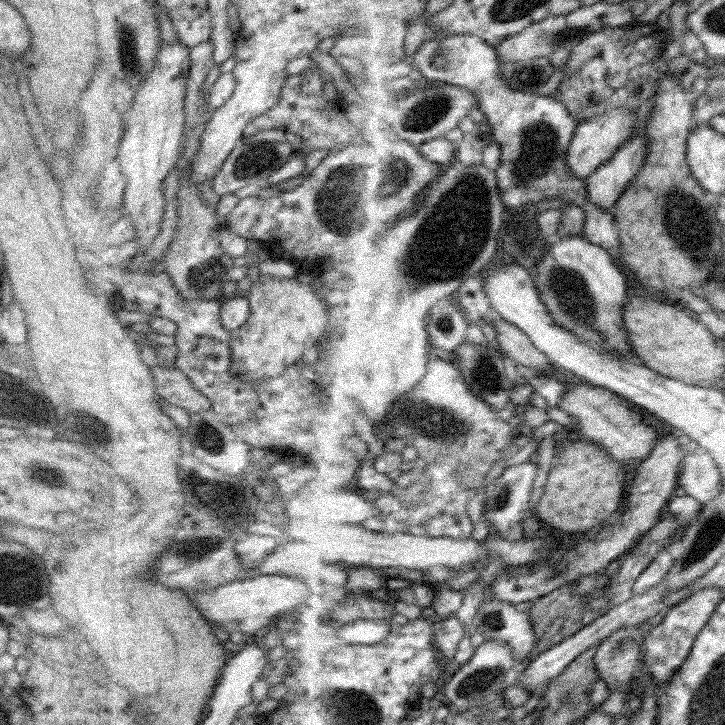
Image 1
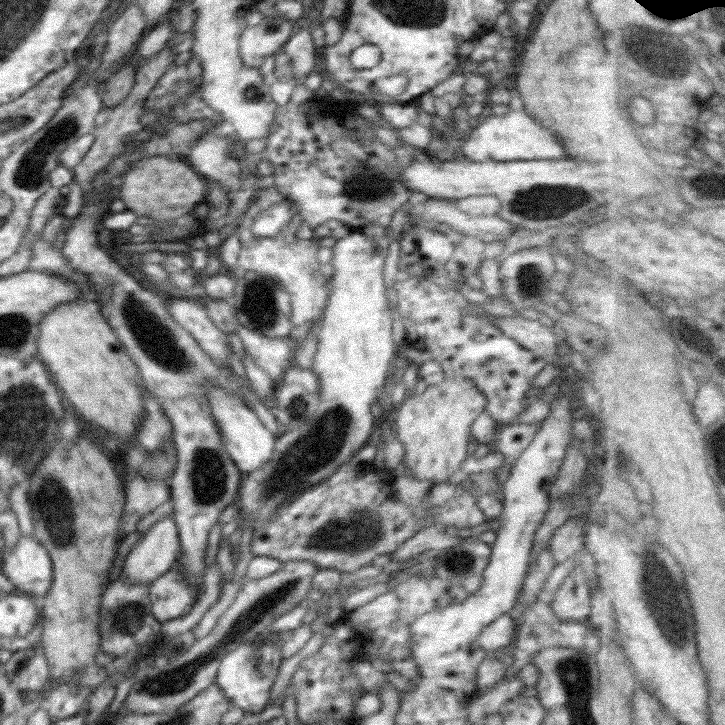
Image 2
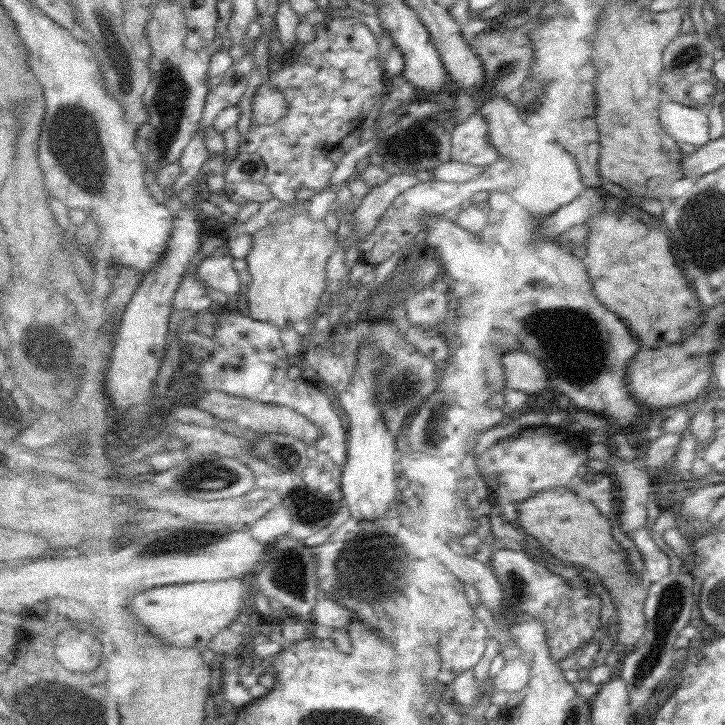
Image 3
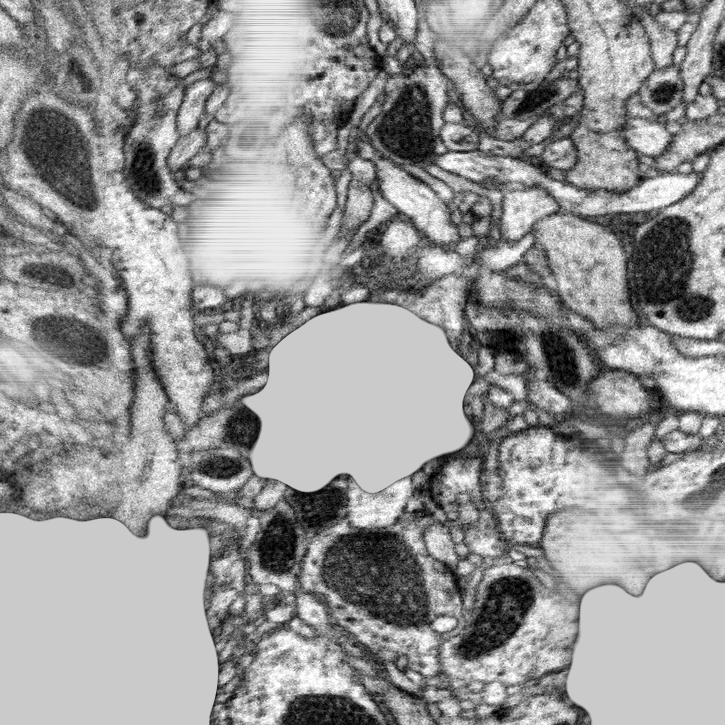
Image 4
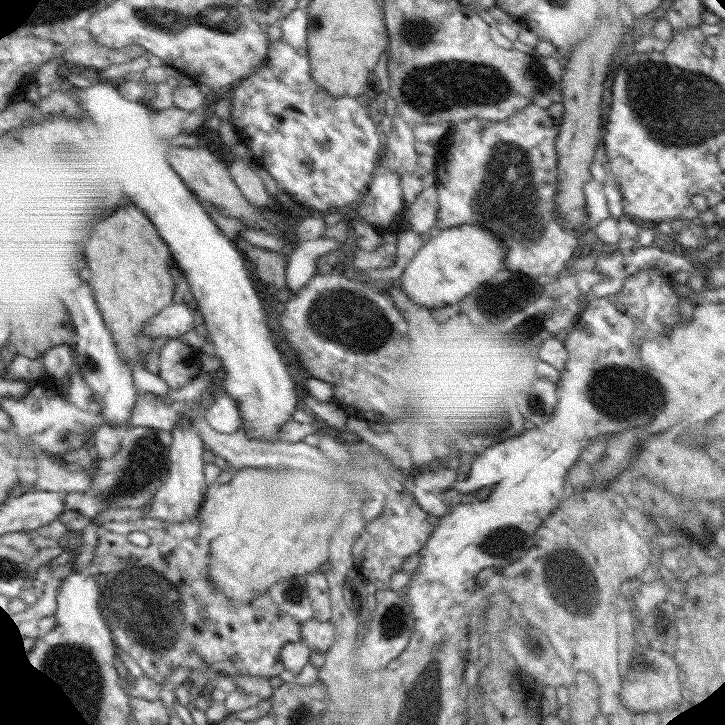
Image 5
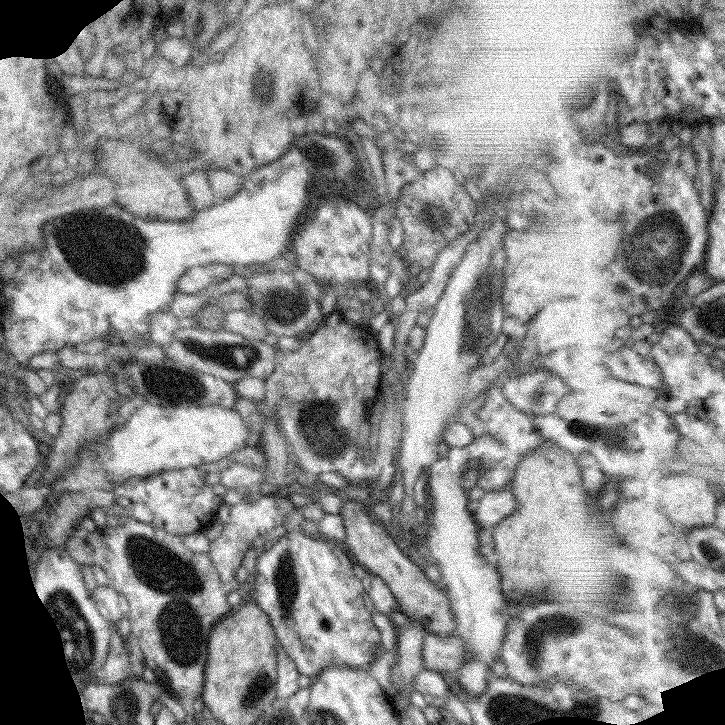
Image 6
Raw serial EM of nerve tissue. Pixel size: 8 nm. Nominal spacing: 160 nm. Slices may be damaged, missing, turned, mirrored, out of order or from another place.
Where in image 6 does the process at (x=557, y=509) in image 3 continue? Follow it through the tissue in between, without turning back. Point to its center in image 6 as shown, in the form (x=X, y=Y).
(x=240, y=677)

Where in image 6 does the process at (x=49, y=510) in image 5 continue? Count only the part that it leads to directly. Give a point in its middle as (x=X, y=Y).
(x=633, y=369)

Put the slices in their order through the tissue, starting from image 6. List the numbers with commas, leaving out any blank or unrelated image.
6, 5, 4, 3, 2, 1

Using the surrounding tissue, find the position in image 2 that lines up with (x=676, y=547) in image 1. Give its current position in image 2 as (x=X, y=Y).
(x=64, y=153)

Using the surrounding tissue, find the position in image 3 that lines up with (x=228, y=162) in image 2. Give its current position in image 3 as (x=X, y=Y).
(x=499, y=548)

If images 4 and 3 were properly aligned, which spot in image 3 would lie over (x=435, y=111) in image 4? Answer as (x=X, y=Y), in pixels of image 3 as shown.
(x=447, y=123)

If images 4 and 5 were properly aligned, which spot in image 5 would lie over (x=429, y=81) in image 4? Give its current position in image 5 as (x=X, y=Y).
(x=75, y=505)

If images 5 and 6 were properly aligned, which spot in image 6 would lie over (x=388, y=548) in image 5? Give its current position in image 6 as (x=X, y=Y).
(x=436, y=202)

